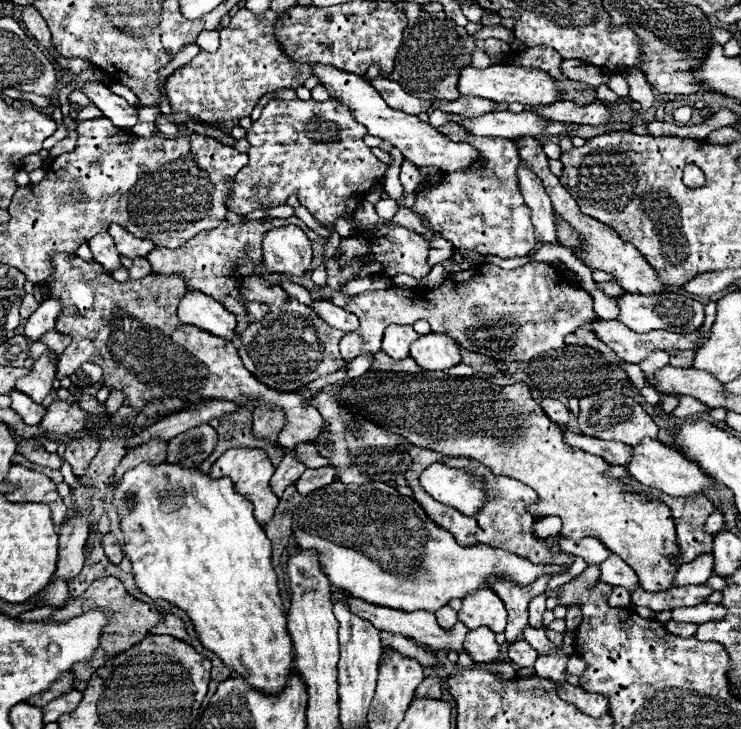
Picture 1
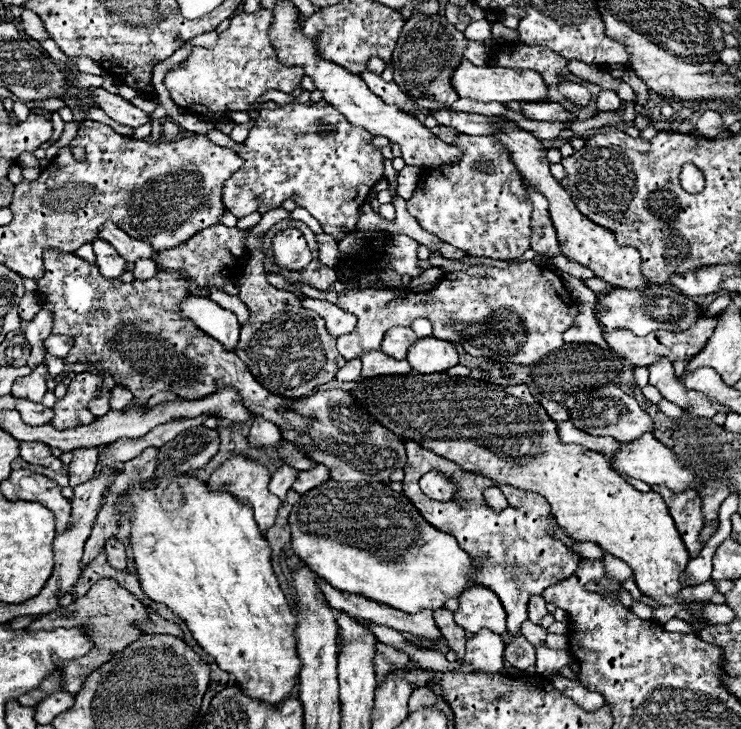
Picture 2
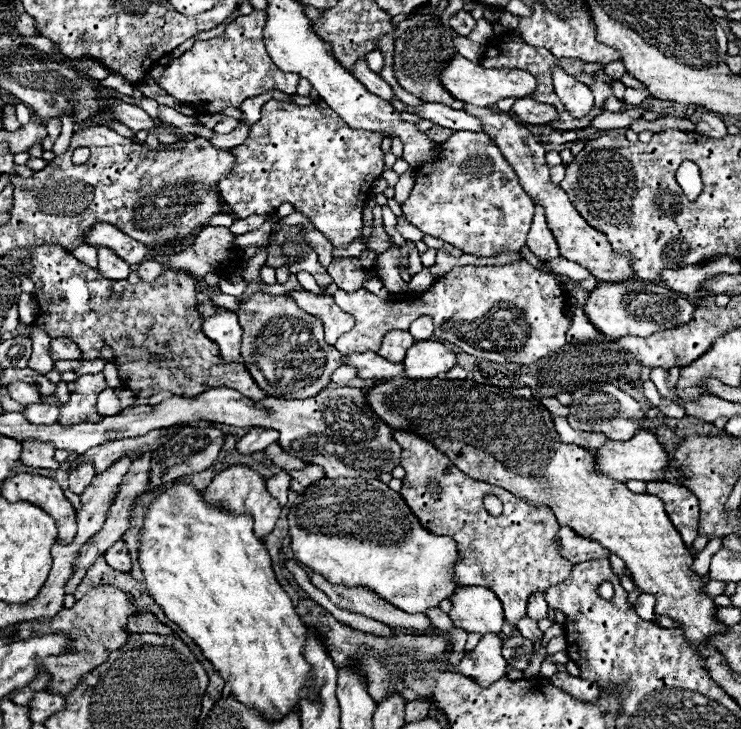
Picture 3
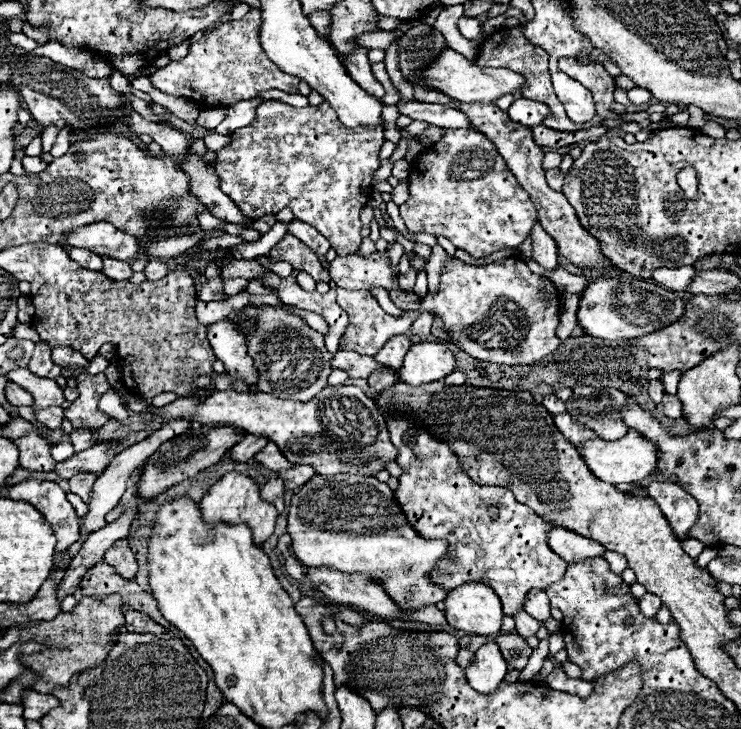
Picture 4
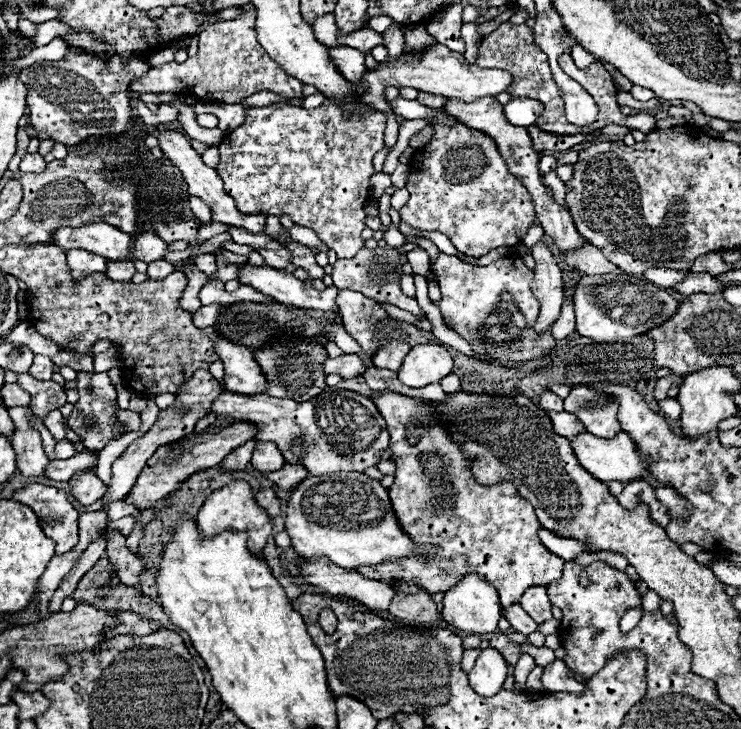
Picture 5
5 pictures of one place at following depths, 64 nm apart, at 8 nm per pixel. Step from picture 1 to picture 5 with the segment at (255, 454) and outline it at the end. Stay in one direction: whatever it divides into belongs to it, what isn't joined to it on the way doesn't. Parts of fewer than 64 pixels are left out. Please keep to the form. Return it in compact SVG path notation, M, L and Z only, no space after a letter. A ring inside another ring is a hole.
M230 480L228 486L212 492L208 496L208 500L204 502L204 506L198 512L198 530L204 538L214 538L226 530L238 530L238 532L248 532L248 550L252 554L262 554L262 548L266 546L266 538L272 532L272 520L270 516L264 512L264 508L260 508L254 502L254 494L252 488L242 482L242 480Z

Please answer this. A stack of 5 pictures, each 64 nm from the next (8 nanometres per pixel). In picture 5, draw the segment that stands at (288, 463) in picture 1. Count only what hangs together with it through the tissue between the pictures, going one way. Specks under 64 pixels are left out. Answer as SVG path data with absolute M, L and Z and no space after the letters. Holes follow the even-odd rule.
M274 488L260 490L260 492L256 494L256 502L258 502L258 506L262 506L262 508L268 512L268 516L272 516L272 518L280 514L280 500L276 498L276 490L274 490Z

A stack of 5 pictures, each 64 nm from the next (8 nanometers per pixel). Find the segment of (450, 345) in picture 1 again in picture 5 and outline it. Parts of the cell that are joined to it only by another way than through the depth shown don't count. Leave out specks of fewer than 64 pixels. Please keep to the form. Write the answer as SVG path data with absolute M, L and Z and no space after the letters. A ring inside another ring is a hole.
M418 344L404 358L398 378L410 388L424 388L428 384L440 382L452 372L452 356L444 346Z

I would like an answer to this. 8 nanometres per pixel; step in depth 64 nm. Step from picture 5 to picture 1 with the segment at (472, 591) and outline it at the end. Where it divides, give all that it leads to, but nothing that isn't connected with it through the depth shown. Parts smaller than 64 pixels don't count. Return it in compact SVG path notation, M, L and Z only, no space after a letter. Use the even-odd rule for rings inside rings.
M490 588L476 590L462 600L462 608L458 610L458 620L466 624L470 630L488 626L492 632L500 634L504 632L506 624L504 604Z

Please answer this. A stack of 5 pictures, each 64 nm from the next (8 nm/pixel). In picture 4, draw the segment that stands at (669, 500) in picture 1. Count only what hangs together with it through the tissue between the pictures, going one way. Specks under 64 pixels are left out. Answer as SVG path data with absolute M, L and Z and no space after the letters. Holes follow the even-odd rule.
M652 482L646 487L646 492L658 503L674 532L684 538L698 516L696 500L672 482Z

